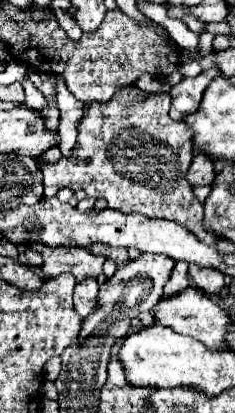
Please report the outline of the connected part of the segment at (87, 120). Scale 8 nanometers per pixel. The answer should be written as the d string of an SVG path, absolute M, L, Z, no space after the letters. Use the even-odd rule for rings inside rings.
M137 87L119 89L111 103L87 105L85 117L79 123L79 139L73 149L73 157L61 159L59 163L47 165L43 169L45 197L54 197L63 187L68 187L74 192L83 189L91 199L103 197L111 209L139 211L147 217L169 219L187 227L189 231L195 231L195 235L199 235L203 243L217 243L219 235L203 227L203 205L195 199L193 187L187 181L187 171L193 161L193 131L185 123L173 121L169 117L169 105L169 95L149 95L141 99L141 91Z

